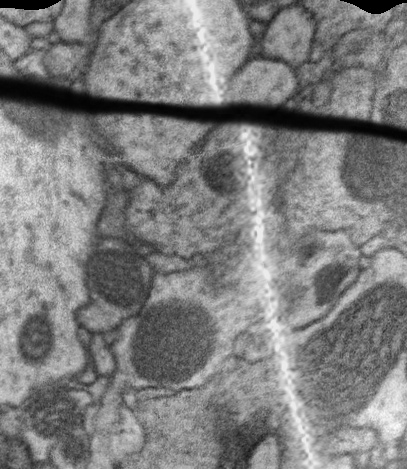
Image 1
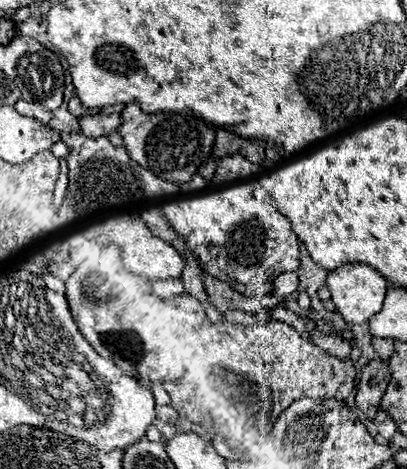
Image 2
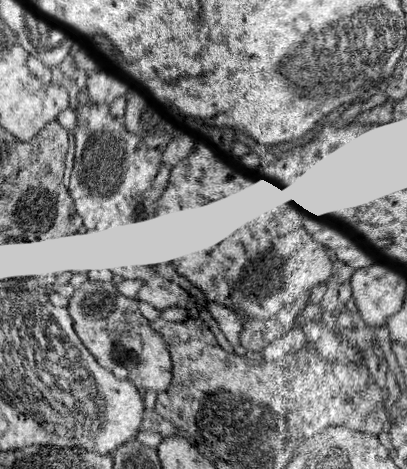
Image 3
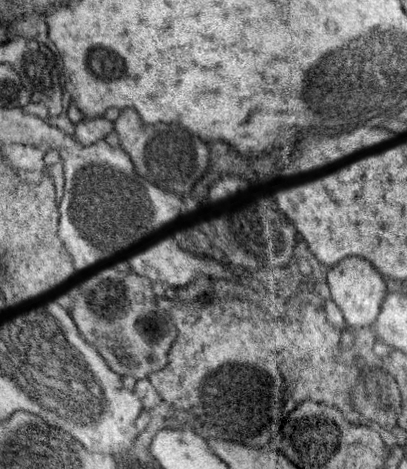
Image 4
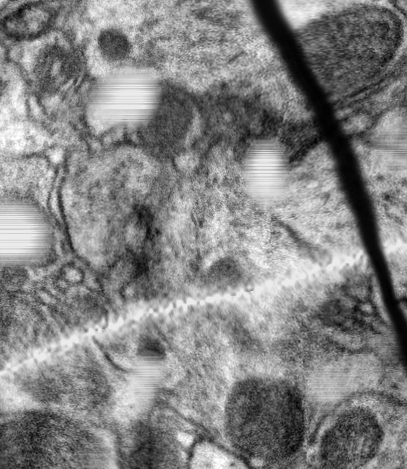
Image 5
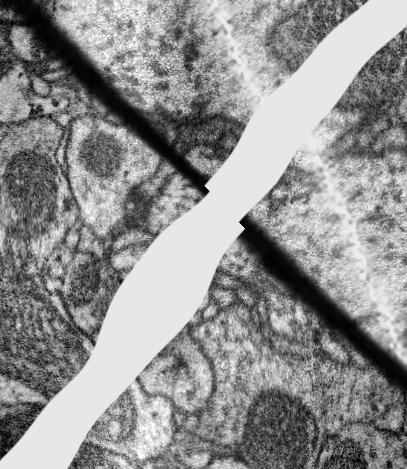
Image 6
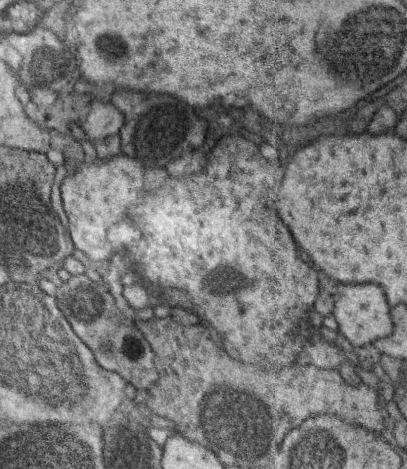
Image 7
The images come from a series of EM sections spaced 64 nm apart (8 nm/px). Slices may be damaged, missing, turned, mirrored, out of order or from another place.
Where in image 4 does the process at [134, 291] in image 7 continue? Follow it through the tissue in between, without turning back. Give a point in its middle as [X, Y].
[122, 231]

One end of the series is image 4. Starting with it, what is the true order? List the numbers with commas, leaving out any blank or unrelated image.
4, 1, 2, 3, 6, 5, 7

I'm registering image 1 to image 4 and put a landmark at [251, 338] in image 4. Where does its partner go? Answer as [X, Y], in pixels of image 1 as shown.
[317, 150]

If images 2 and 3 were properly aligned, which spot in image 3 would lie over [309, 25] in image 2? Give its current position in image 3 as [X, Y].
[287, 19]

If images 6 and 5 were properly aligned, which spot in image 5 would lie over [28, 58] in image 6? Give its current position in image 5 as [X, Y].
[28, 77]

